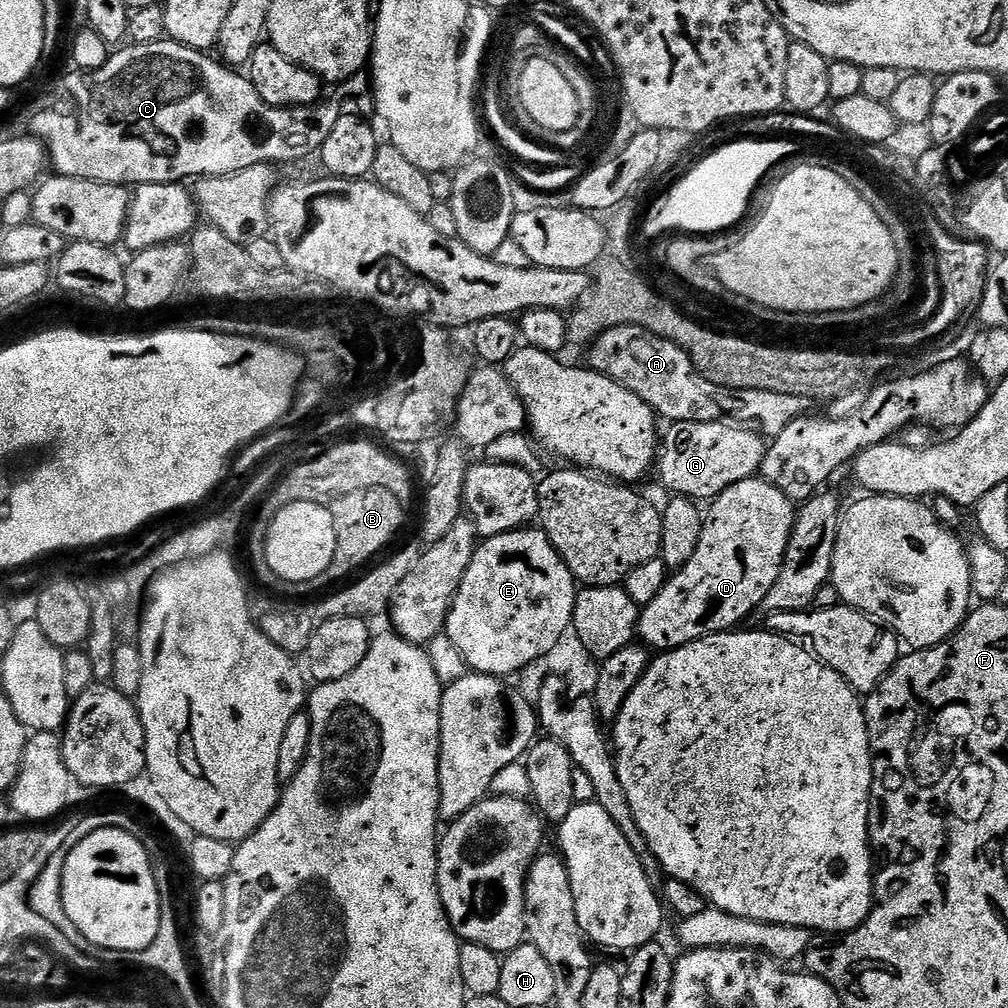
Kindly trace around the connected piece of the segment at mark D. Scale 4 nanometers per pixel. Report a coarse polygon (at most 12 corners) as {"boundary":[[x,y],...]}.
{"boundary":[[763,478],[711,501],[643,605],[649,649],[726,632],[778,582],[798,508]]}

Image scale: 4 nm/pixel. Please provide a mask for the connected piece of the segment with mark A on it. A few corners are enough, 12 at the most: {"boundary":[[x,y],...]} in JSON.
{"boundary":[[642,326],[606,330],[587,367],[668,422],[782,434],[805,397],[707,380]]}

